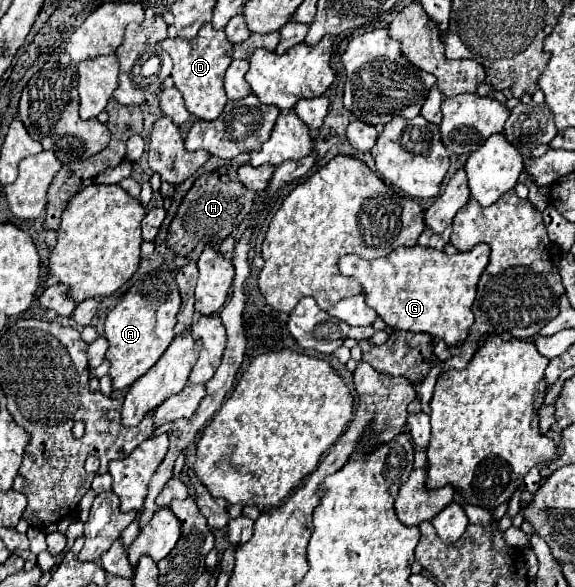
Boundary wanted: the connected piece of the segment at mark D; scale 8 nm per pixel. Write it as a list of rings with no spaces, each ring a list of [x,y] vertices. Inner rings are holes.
[[[211,23],[203,25],[197,33],[195,39],[165,39],[159,43],[161,49],[165,49],[171,59],[173,59],[173,71],[171,77],[175,81],[175,87],[181,91],[187,109],[203,119],[203,121],[213,121],[221,115],[225,103],[227,103],[227,95],[223,89],[223,77],[225,71],[231,63],[231,57],[227,53],[227,49],[219,43],[217,39],[217,31],[211,27]]]

